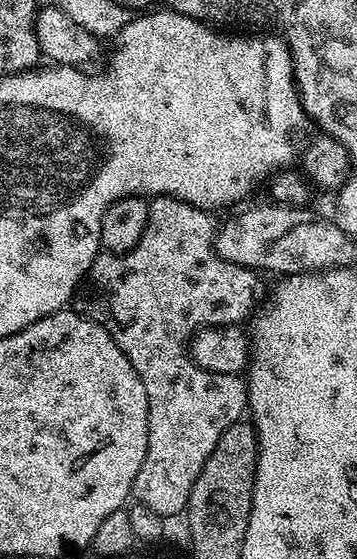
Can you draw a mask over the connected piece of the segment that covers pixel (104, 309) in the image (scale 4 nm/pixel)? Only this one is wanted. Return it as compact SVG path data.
M159 196L153 199L150 202L150 215L148 216L148 224L144 228L144 236L140 236L136 248L132 248L127 254L99 253L94 263L90 265L90 271L86 274L84 285L76 295L77 313L84 318L91 318L94 322L99 322L109 332L112 340L116 340L119 348L126 353L132 368L136 368L136 372L144 384L144 392L148 396L148 452L144 456L144 464L140 464L140 472L136 472L132 494L137 501L148 504L148 508L153 508L155 512L160 512L163 516L171 516L170 514L181 515L185 511L192 492L192 484L196 484L196 476L200 476L200 468L204 468L208 456L212 456L212 448L216 448L216 440L220 440L222 433L232 423L243 421L248 410L245 381L237 374L217 374L200 368L190 358L188 349L190 339L193 338L196 330L201 330L204 326L236 326L245 323L245 318L247 317L247 321L255 313L256 306L254 307L254 302L259 301L258 303L261 303L264 298L262 282L258 279L261 278L259 271L249 270L247 266L232 264L216 252L214 236L218 232L219 223L214 222L214 218L215 215L211 211L201 210L200 207L188 204L179 198Z

